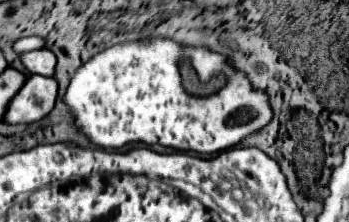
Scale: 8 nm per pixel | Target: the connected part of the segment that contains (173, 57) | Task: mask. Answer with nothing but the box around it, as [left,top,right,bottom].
[65,39,273,153]

